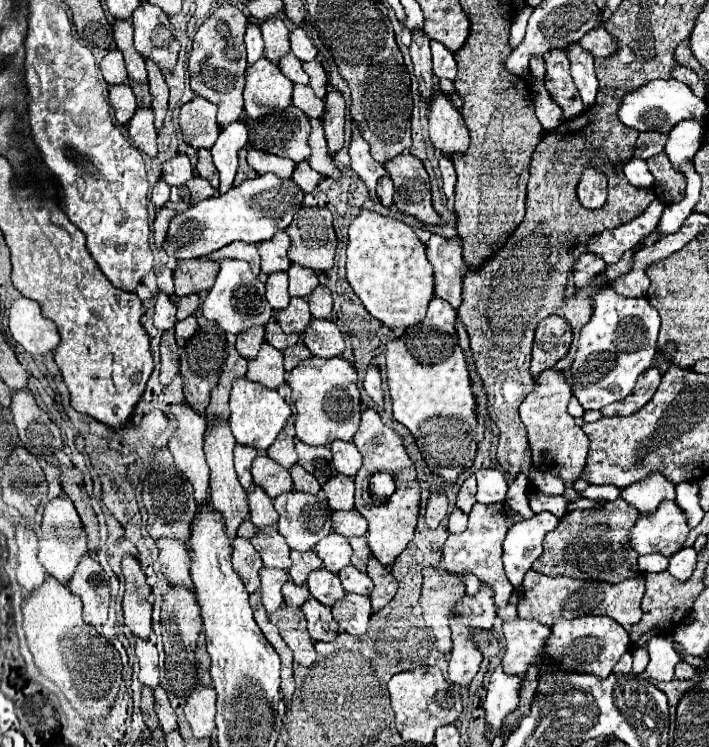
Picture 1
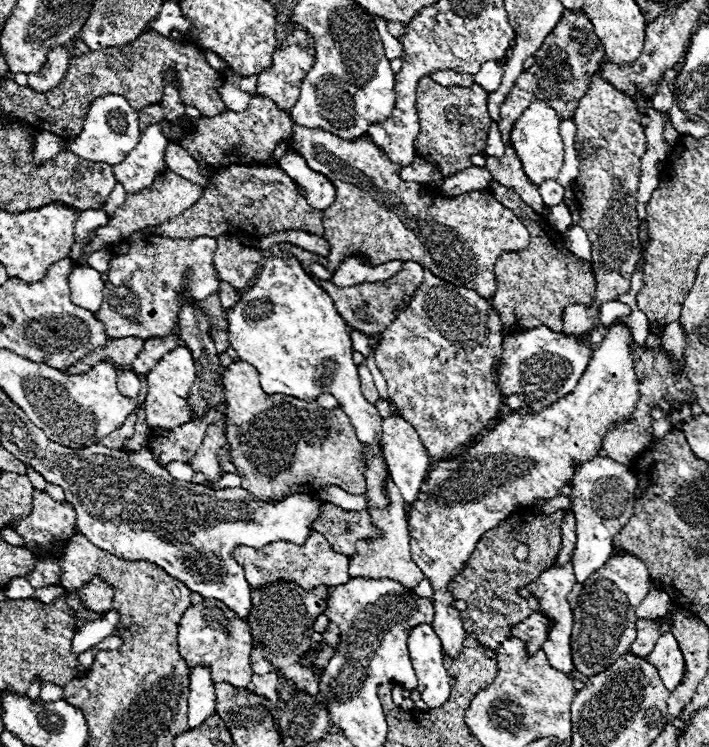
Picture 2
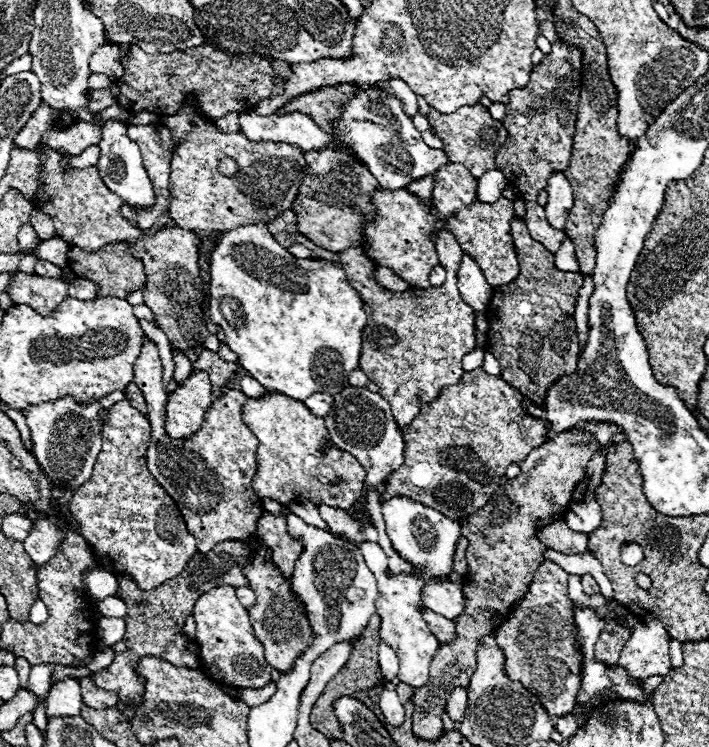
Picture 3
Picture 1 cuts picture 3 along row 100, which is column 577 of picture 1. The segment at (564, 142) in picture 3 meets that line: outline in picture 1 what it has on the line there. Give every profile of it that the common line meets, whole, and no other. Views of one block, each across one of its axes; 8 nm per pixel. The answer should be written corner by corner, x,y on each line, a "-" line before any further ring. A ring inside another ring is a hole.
622,498
614,502
606,502
600,508
592,510
570,510
566,516
558,520
558,526
548,532
544,538
544,552
532,564
532,570
542,572
546,576
570,576
570,578
588,578
588,580
604,580
604,582
622,582
628,578
636,578
642,572
638,570
638,554
628,548
628,528
636,522
640,512
626,504

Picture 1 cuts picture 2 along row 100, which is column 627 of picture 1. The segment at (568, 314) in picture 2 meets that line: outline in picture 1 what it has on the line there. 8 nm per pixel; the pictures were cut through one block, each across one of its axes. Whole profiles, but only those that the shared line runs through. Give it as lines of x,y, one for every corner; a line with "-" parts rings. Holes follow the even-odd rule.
530,570
522,582
522,598
518,602
518,616
538,620
546,626
552,626
556,618
578,618
578,616
608,616
616,620
626,632
632,630
634,624
642,620
642,596
644,596
644,576
624,580
618,584
598,582
598,580
576,580
568,576
544,576
540,572

